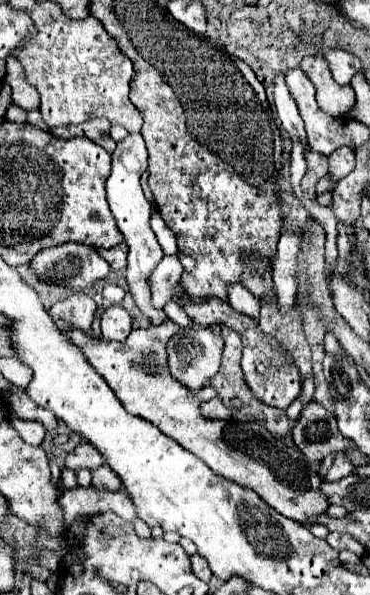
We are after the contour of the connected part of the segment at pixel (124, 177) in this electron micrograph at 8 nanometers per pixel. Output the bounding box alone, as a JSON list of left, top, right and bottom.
[107,134,167,324]

